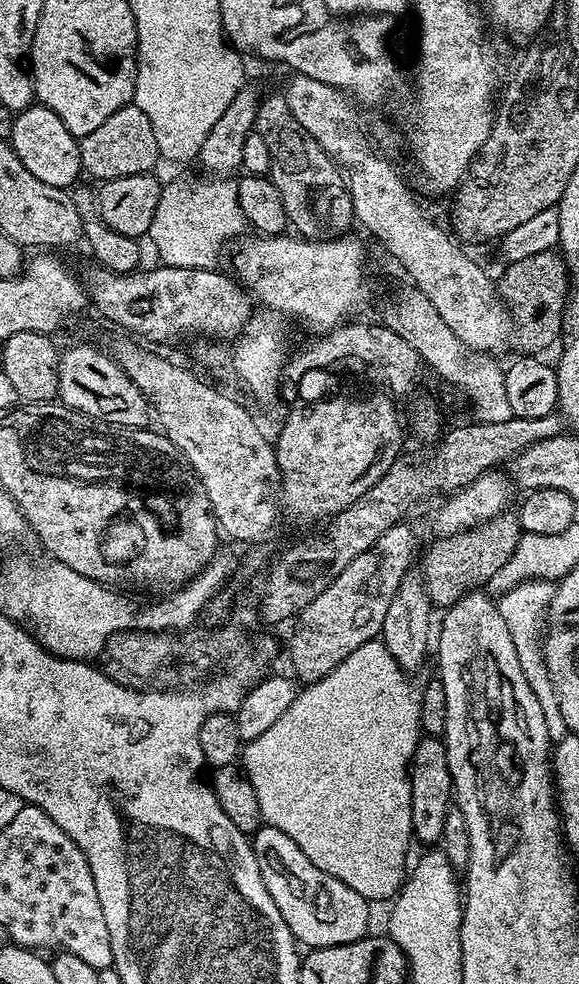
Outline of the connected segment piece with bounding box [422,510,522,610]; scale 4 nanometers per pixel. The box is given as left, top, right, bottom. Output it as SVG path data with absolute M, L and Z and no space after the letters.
M505 510L485 524L478 524L453 536L433 539L433 544L422 552L424 586L433 605L437 609L447 610L471 590L483 589L488 580L502 570L506 558L514 554L514 546L518 546L521 535L519 515L515 511Z

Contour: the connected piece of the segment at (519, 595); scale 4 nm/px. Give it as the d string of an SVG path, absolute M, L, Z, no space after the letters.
M525 580L510 591L504 592L497 601L499 614L506 624L506 628L513 639L514 648L517 651L518 662L525 675L526 682L530 685L530 690L534 692L535 698L542 707L543 717L546 718L547 726L550 730L559 727L560 710L559 697L550 682L549 671L546 670L542 631L540 632L540 620L545 612L551 607L555 585L547 580Z

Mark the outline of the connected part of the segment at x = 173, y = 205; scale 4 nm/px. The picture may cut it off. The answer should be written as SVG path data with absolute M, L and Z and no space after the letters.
M165 183L161 187L158 207L154 212L147 239L152 242L161 259L159 261L165 267L208 269L217 267L217 261L226 242L243 235L246 227L235 183Z

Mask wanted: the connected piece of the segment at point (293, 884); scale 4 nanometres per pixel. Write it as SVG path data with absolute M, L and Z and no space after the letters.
M261 826L251 833L250 839L254 858L258 858L262 882L266 882L266 890L270 898L274 898L274 906L278 906L278 914L282 914L286 926L290 926L296 941L313 949L364 939L369 931L369 901L350 890L350 886L338 882L338 878L318 870L318 866L298 850L298 842L294 842L294 838L286 838L282 830Z

